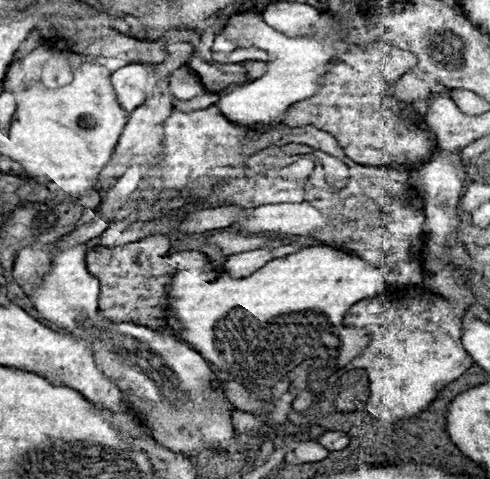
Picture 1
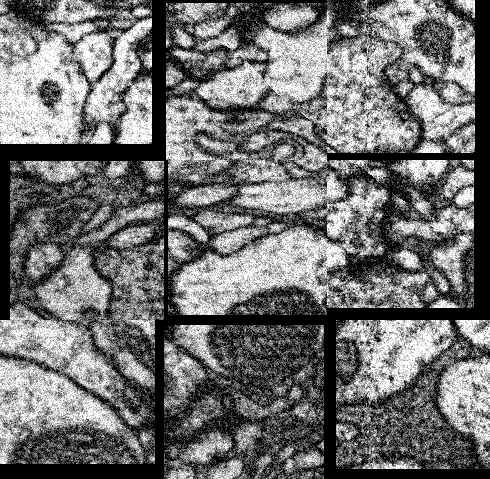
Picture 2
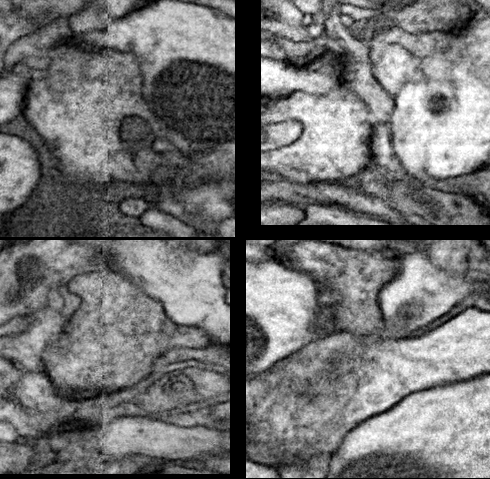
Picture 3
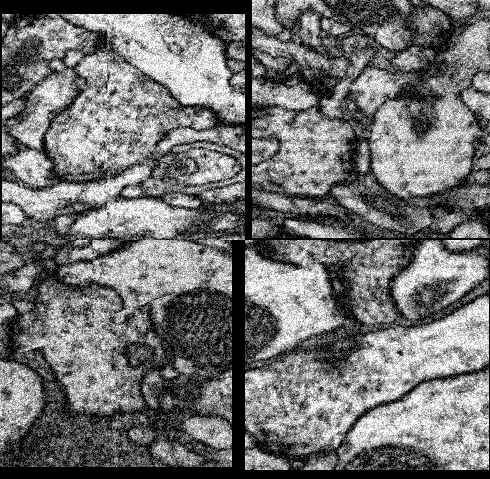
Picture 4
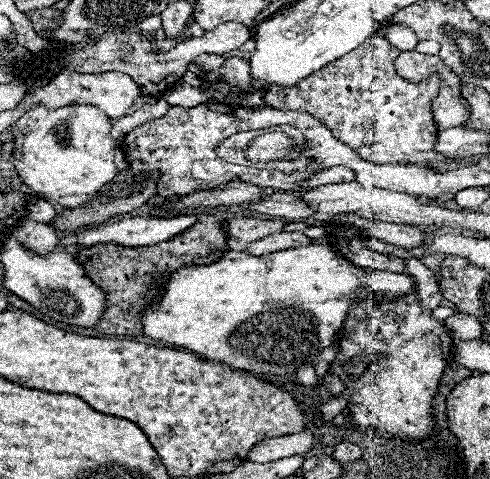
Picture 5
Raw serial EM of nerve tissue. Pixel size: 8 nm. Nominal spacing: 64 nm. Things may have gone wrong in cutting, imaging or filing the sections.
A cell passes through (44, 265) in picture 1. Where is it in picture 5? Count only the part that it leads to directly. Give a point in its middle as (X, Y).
(39, 238)

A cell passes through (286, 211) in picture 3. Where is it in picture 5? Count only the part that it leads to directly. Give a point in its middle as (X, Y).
(240, 233)

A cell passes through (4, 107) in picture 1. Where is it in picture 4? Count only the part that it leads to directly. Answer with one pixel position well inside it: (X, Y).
(484, 82)

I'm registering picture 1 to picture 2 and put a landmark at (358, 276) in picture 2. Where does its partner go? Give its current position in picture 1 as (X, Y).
(397, 304)

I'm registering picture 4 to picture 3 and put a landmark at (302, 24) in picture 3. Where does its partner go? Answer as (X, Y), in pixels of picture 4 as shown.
(280, 40)

